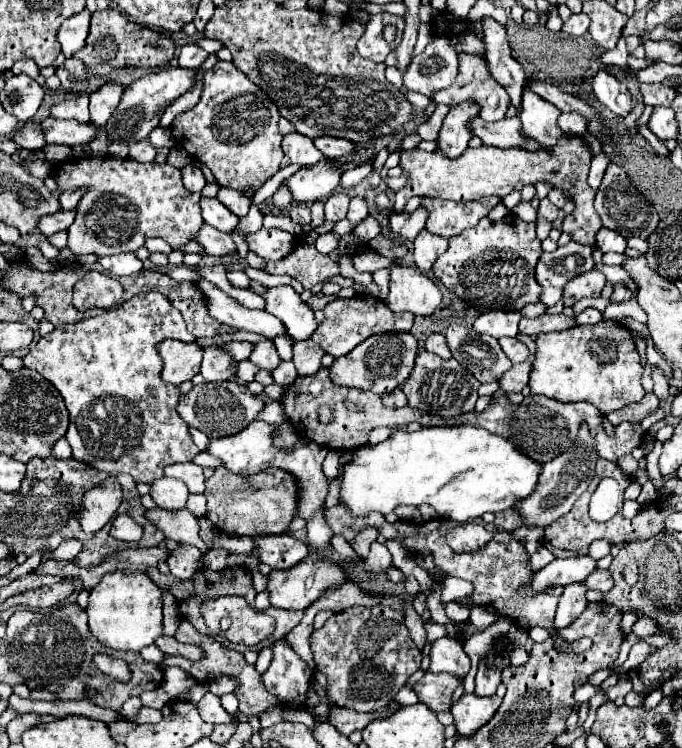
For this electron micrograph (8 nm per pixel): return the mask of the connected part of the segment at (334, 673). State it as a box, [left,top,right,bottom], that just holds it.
[311,605,423,711]

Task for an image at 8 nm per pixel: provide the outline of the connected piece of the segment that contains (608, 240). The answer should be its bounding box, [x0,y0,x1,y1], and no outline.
[597,227,627,253]

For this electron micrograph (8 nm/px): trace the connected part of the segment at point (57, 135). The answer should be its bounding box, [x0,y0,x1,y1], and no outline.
[45,119,97,145]

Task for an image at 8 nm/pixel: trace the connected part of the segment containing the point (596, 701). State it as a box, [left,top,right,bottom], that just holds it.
[583,691,607,727]

